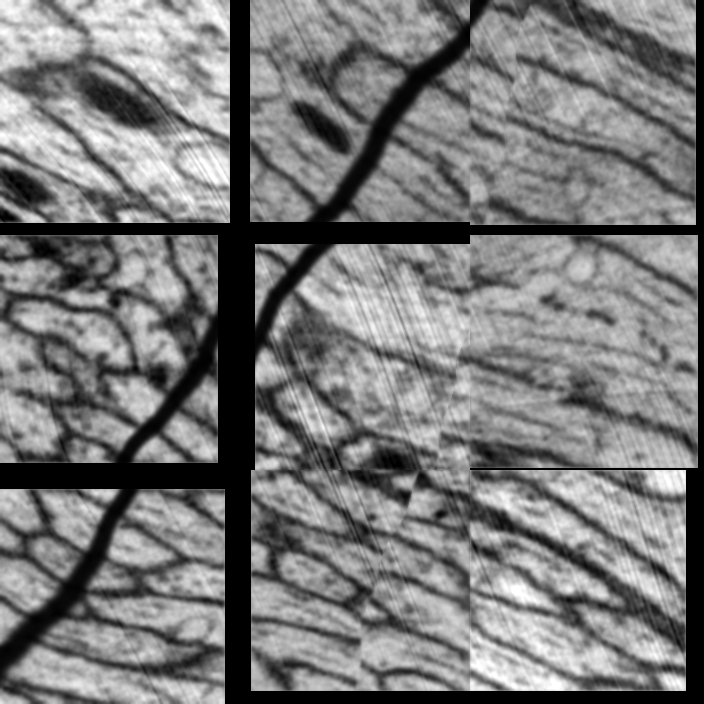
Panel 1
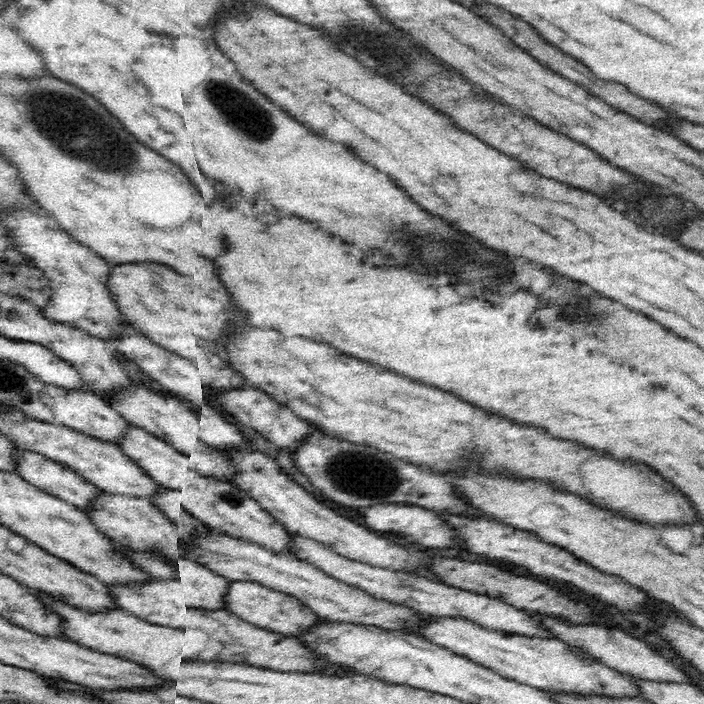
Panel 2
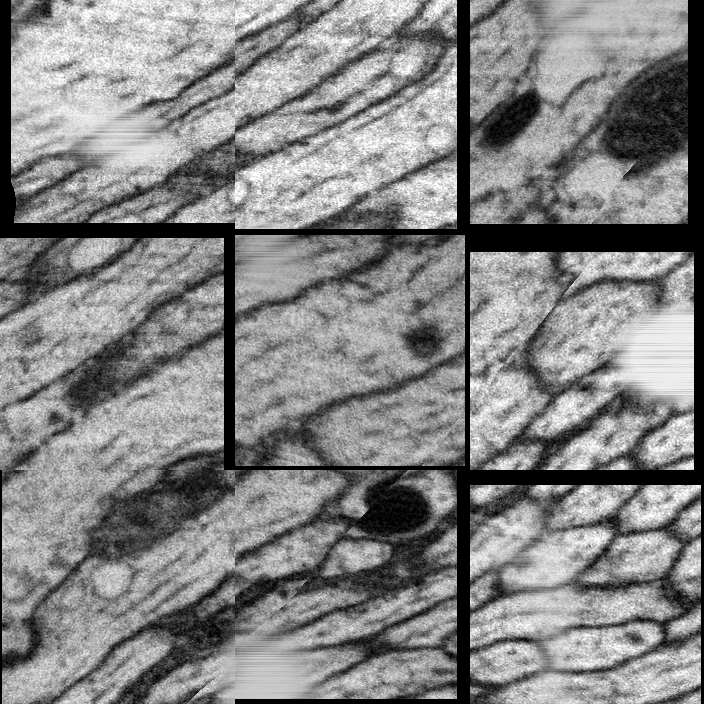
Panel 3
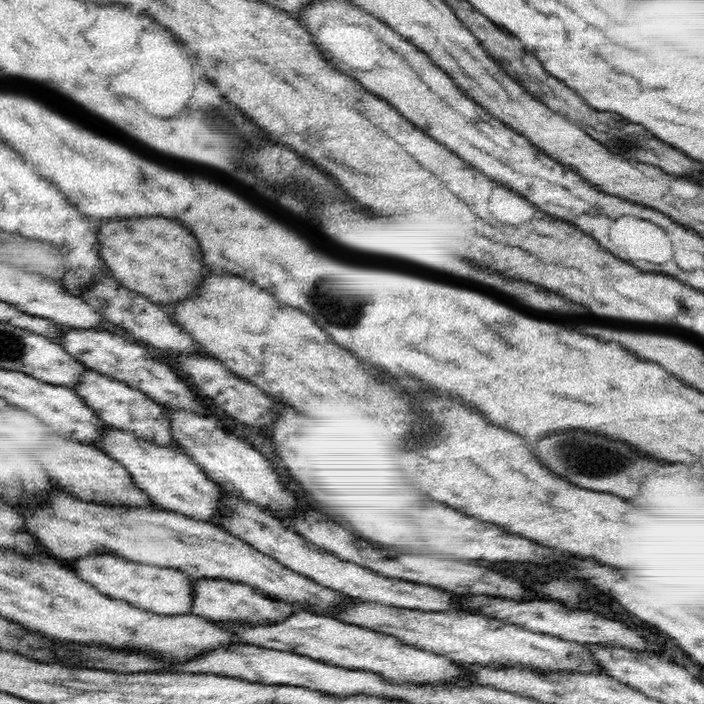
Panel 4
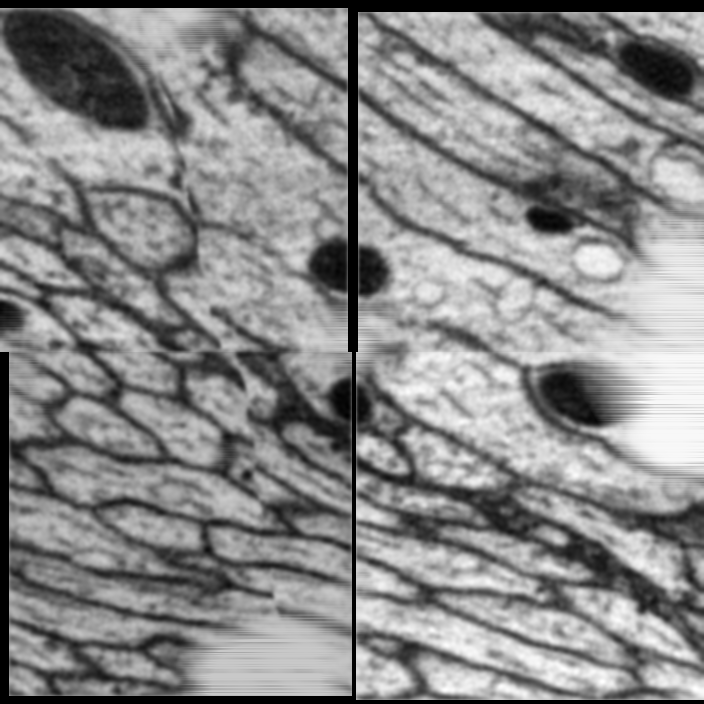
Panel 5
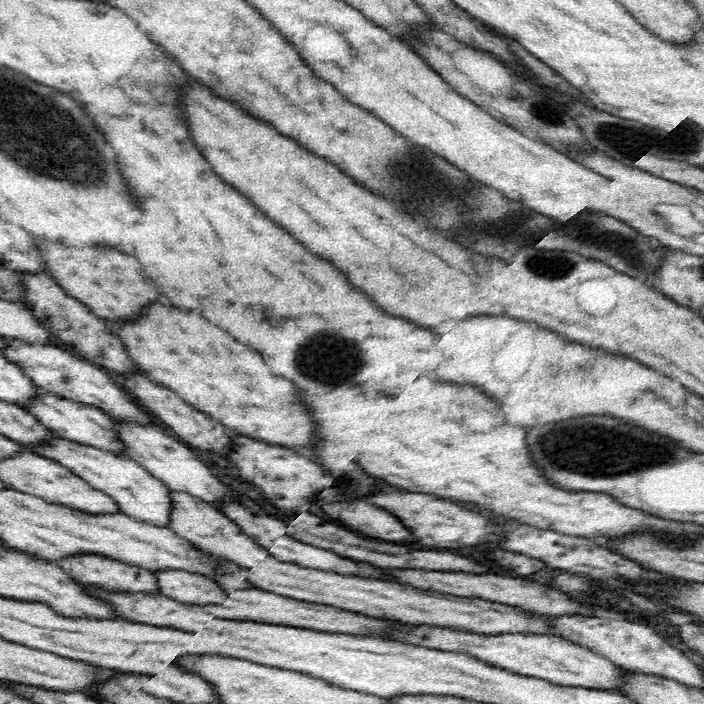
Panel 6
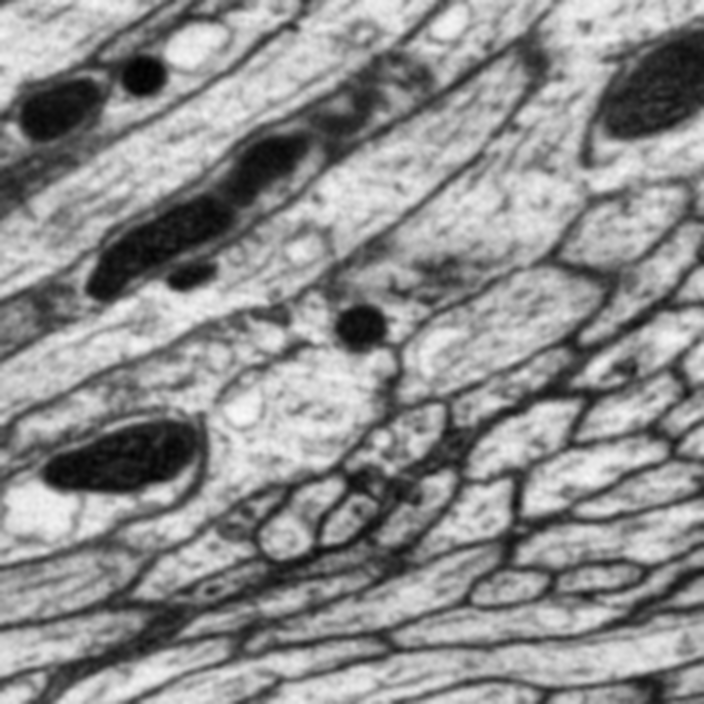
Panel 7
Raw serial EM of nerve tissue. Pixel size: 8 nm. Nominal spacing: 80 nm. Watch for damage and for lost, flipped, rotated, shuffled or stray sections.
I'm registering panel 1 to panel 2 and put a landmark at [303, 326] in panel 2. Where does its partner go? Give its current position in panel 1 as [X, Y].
[340, 313]

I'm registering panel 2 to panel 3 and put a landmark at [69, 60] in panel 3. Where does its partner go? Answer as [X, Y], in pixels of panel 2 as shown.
[703, 38]

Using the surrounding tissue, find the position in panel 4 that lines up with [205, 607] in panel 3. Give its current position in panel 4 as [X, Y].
[597, 573]

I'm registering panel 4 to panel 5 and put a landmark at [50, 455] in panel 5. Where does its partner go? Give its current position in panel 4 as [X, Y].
[15, 492]

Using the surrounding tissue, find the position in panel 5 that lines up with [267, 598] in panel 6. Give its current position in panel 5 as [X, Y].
[282, 534]

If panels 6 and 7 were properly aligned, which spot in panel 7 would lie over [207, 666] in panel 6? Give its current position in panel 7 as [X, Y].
[496, 698]

